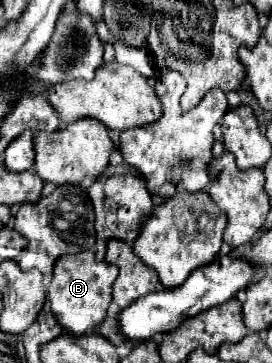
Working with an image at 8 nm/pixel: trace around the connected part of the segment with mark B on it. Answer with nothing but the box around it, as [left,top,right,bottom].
[48,251,118,335]

